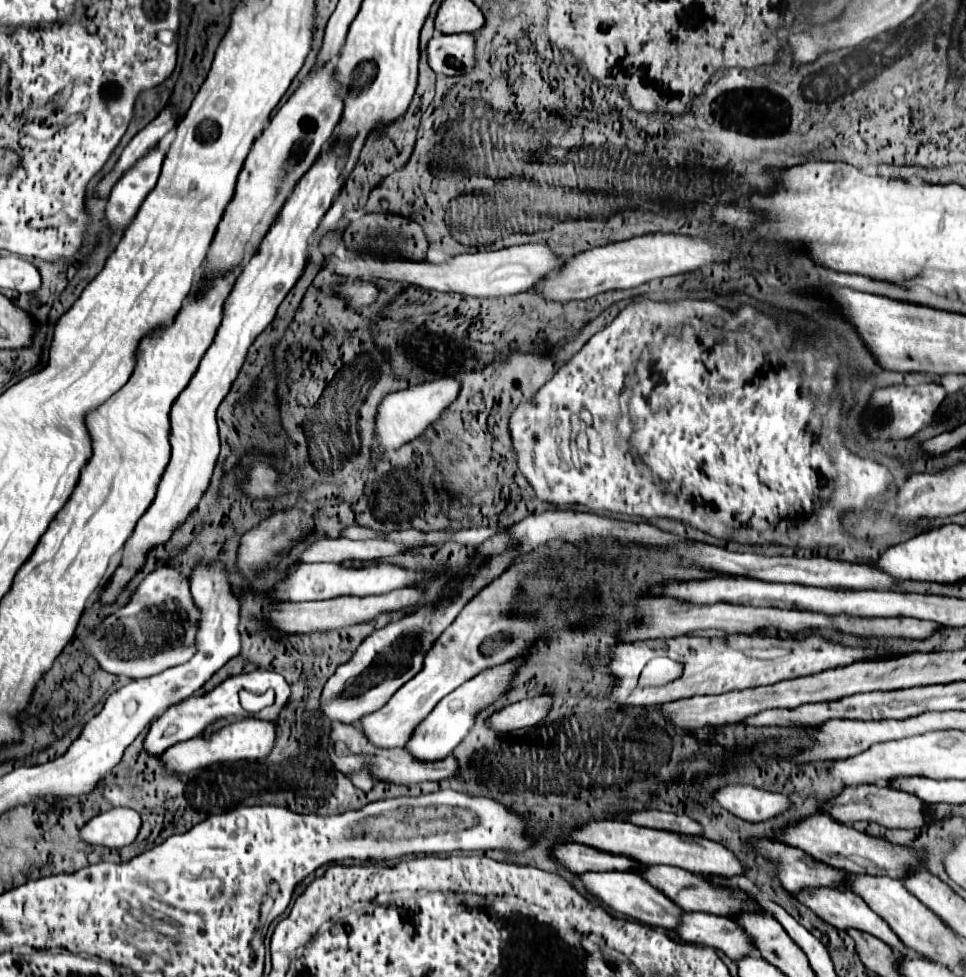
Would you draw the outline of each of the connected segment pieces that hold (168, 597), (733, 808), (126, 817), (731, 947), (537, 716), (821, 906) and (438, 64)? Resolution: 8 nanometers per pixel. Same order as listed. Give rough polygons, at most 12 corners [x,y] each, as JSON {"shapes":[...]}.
{"shapes":[[[165,565],[87,637],[107,673],[189,661],[201,615]],[[727,785],[721,807],[749,823],[769,821],[793,805],[787,795]],[[115,807],[93,817],[79,839],[121,849],[139,833],[141,817]],[[683,915],[683,941],[711,945],[733,961],[753,951],[747,933],[727,917]],[[543,693],[493,713],[497,733],[533,727],[547,717],[553,697]],[[803,891],[801,903],[837,929],[875,935],[907,955],[901,939],[851,891]],[[435,33],[427,63],[437,75],[475,67],[471,33]]]}

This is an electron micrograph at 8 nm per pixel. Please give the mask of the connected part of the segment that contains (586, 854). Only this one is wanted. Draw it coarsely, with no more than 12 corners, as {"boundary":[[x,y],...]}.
{"boundary":[[581,843],[555,849],[571,873],[639,871],[643,863]]}

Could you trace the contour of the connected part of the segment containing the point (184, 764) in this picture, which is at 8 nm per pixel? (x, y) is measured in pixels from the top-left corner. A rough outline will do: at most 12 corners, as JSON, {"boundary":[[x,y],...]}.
{"boundary":[[253,717],[169,747],[163,767],[255,761],[275,747],[275,723]]}

